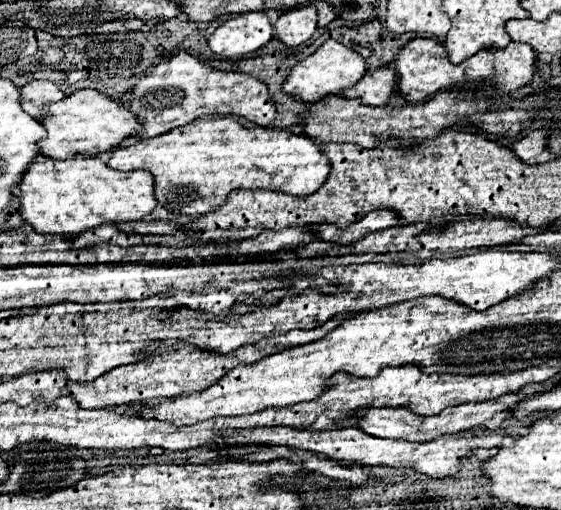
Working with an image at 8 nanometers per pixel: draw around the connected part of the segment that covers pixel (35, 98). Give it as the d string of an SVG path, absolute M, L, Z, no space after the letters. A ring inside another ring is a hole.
M33 80L29 84L25 84L23 88L19 88L21 92L21 108L33 116L33 118L41 118L43 116L43 106L47 102L59 102L65 98L65 94L59 90L57 84L47 82L47 80Z

